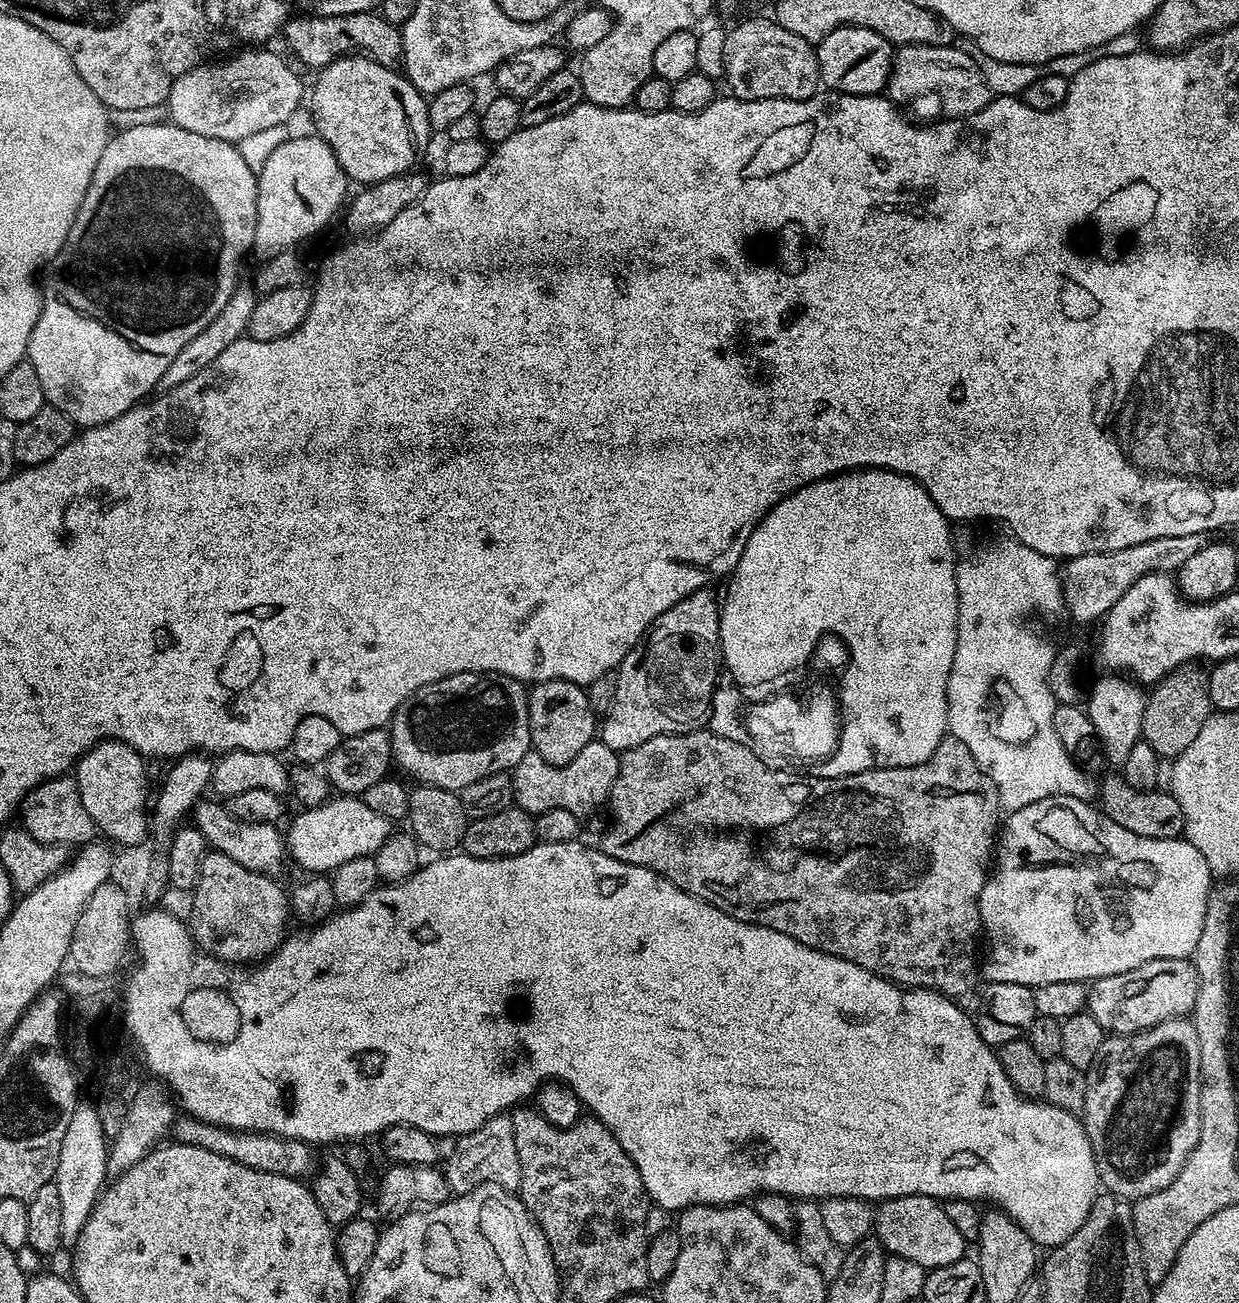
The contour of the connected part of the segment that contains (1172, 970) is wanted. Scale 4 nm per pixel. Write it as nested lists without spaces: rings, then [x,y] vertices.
[[[1166,958],[1165,960],[1155,960],[1154,962],[1146,962],[1134,970],[1126,970],[1126,974],[1110,974],[1101,980],[1091,981],[1088,988],[1086,1010],[1103,1026],[1105,1033],[1142,1032],[1145,1028],[1153,1028],[1167,1020],[1187,1017],[1196,1007],[1199,985],[1196,966],[1191,959]]]

